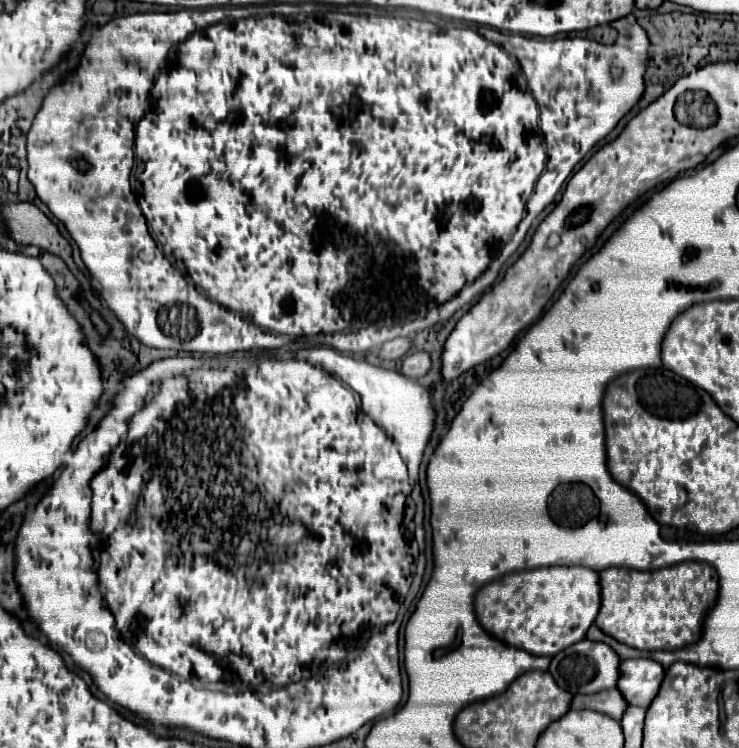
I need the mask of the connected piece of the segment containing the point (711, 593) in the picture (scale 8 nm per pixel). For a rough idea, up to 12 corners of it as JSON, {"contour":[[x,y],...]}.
{"contour":[[709,563],[599,573],[595,625],[637,649],[703,635]]}

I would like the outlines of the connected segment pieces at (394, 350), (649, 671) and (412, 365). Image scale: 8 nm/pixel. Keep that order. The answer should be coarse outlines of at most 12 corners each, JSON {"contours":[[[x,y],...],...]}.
{"contours":[[[409,337],[383,343],[383,359],[399,359],[411,349]],[[621,663],[617,687],[629,705],[649,707],[661,689],[663,665]],[[419,351],[405,357],[401,373],[419,379],[431,369],[431,355]]]}

